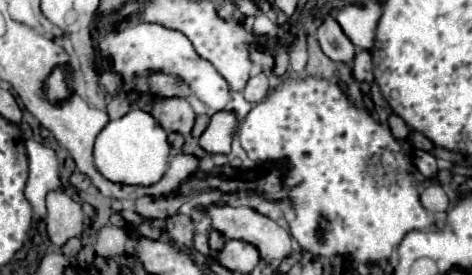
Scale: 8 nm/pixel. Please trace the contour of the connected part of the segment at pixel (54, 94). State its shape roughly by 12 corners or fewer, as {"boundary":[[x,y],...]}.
{"boundary":[[52,70],[46,82],[50,102],[70,94],[66,70]]}

